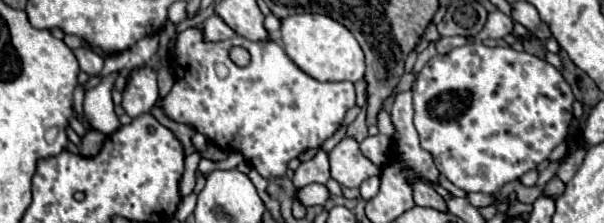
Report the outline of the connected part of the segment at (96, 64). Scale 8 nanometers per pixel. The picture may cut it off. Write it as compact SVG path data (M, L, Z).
M79 47L73 51L77 61L79 61L79 69L85 71L87 75L97 75L103 69L103 57L99 57L97 53L93 53L87 47Z

